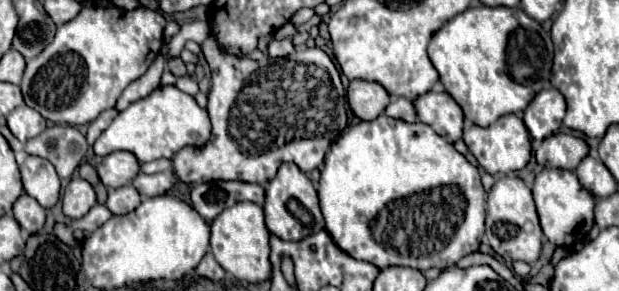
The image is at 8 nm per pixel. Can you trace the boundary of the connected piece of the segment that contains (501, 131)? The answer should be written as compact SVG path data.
M515 114L501 116L495 124L487 126L487 128L481 128L481 126L475 126L475 124L465 126L463 140L469 146L469 150L473 152L473 156L477 158L477 162L493 176L523 170L531 160L531 136L529 136L529 130L525 128L523 120L519 116L515 116Z

